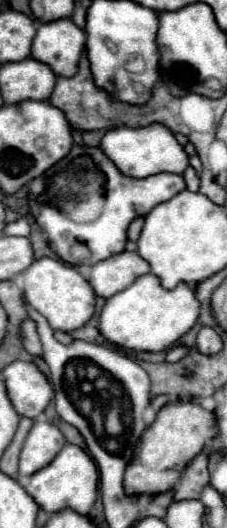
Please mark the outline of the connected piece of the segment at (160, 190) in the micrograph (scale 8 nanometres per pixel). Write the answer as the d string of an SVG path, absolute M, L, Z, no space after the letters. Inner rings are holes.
M76 147L76 153L72 157L78 155L90 155L96 165L106 173L106 207L104 213L88 225L78 225L74 221L70 221L64 213L60 213L58 209L50 207L50 205L42 205L38 201L32 201L30 211L38 211L36 223L42 223L40 227L46 231L48 235L48 243L50 249L54 253L58 253L58 257L70 265L82 265L82 263L90 263L96 265L102 259L108 259L108 255L114 255L116 251L124 251L126 245L126 229L130 225L130 221L134 217L140 215L148 215L158 203L164 203L168 199L172 199L176 193L186 189L184 177L176 175L176 173L156 173L144 179L136 179L136 177L126 177L108 157L97 147Z

